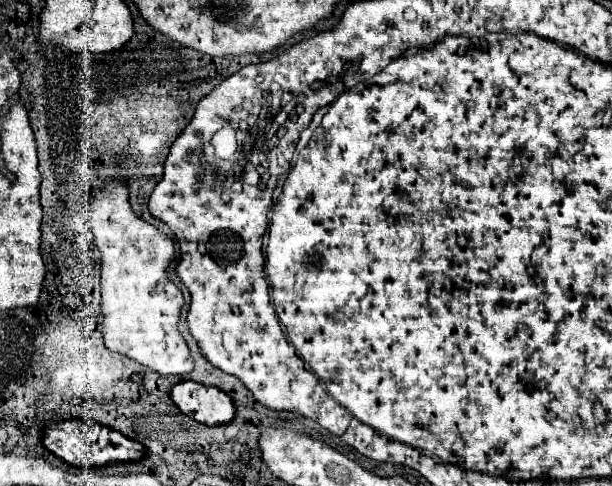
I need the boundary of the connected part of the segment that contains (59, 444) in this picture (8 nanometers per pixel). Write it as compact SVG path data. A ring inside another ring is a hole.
M72 419L62 423L52 423L44 429L44 447L52 451L56 457L66 461L74 467L106 467L112 463L124 463L124 461L140 461L148 455L148 451L138 443L122 433L102 427L100 423L88 421L88 419Z

